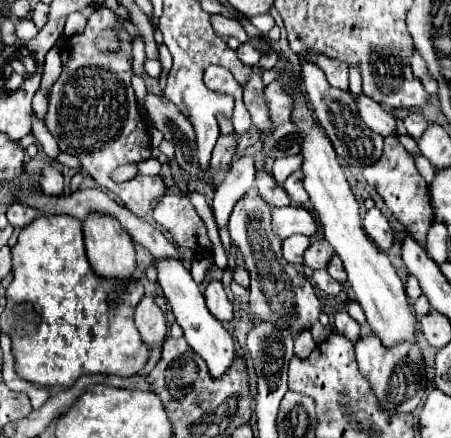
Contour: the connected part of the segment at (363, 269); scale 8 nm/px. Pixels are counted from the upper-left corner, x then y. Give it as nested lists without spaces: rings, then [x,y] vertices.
[[[277,51],[277,65],[273,67],[273,71],[277,73],[277,81],[285,85],[285,91],[293,99],[291,121],[299,129],[299,135],[301,135],[301,157],[303,157],[301,173],[303,173],[305,191],[309,193],[313,209],[315,209],[319,223],[323,227],[325,239],[329,241],[329,245],[335,249],[335,253],[343,261],[343,267],[347,273],[347,285],[353,289],[357,303],[363,307],[367,323],[371,325],[373,333],[387,347],[403,343],[403,341],[417,343],[419,341],[417,315],[407,301],[409,297],[405,293],[405,285],[403,285],[401,277],[395,273],[389,257],[383,251],[379,251],[365,235],[365,231],[361,227],[359,205],[351,193],[347,179],[345,179],[343,167],[337,161],[331,139],[327,137],[325,129],[319,127],[317,119],[313,117],[313,109],[309,107],[301,77],[299,75],[295,77],[295,73],[291,71],[289,59],[281,57],[279,51]]]

